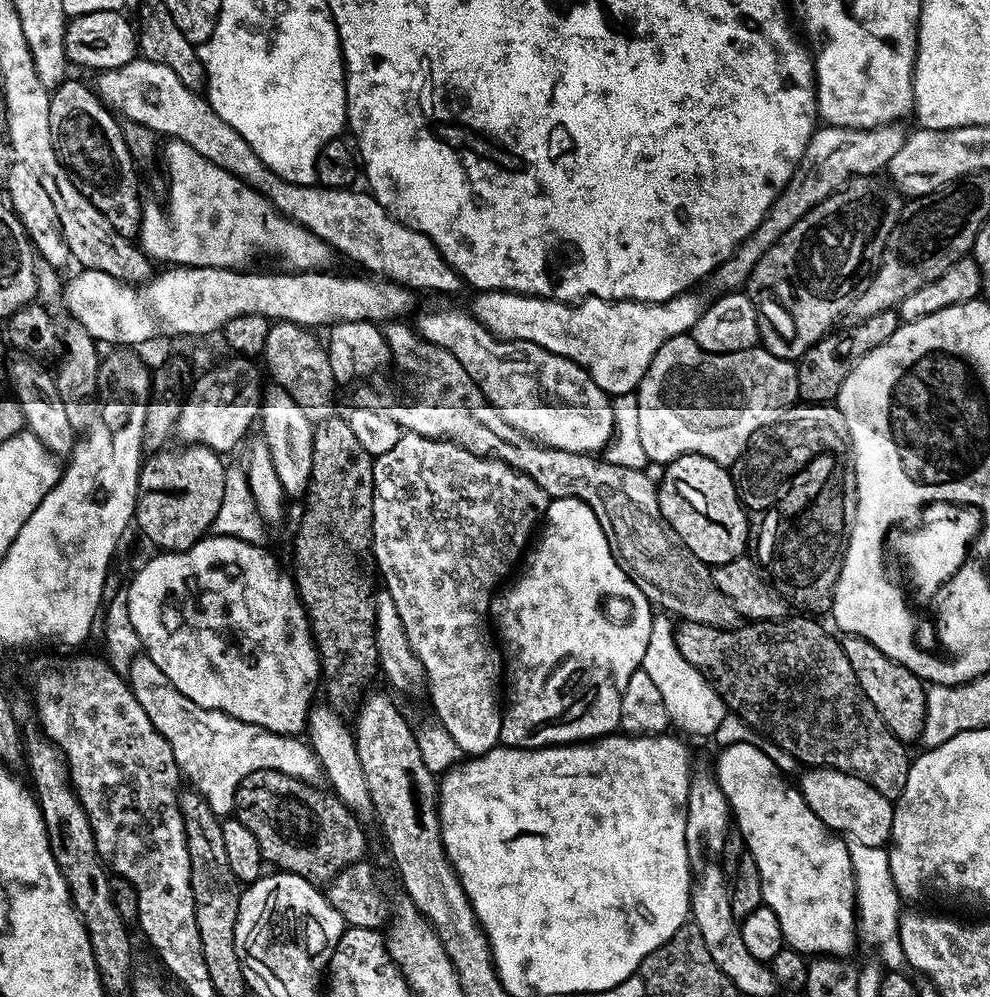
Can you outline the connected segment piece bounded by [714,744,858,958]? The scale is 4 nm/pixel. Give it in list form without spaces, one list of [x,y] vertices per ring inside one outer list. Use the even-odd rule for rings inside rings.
[[[732,744],[722,749],[716,760],[714,775],[727,795],[731,815],[740,816],[738,825],[744,847],[753,856],[761,875],[763,903],[778,914],[785,945],[805,954],[847,957],[848,951],[858,941],[856,879],[852,873],[848,844],[837,833],[825,828],[818,814],[806,806],[800,791],[793,785],[791,788],[780,777],[775,762],[762,749],[752,744]]]

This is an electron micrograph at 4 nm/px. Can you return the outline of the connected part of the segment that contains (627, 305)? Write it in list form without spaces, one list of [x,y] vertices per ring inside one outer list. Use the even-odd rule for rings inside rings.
[[[485,292],[475,293],[470,313],[482,326],[486,326],[493,336],[502,340],[521,340],[534,346],[550,350],[578,367],[584,368],[586,374],[609,397],[626,396],[635,393],[642,378],[658,350],[670,338],[691,333],[694,322],[703,314],[705,305],[700,304],[696,294],[681,294],[662,304],[651,304],[641,300],[581,300],[577,304],[563,304],[557,300],[544,300],[540,296],[521,296],[519,292]]]

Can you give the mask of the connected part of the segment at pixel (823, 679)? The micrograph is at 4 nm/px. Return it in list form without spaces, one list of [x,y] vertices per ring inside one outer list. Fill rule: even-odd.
[[[808,614],[803,615],[796,617],[793,615],[791,618],[783,620],[748,622],[743,626],[735,627],[717,627],[715,624],[699,624],[698,622],[686,620],[676,628],[676,645],[682,654],[682,658],[686,658],[686,662],[690,662],[690,666],[697,668],[711,682],[714,690],[723,698],[724,705],[728,707],[729,713],[735,714],[737,712],[746,723],[753,724],[756,728],[761,728],[782,751],[789,752],[792,756],[797,756],[804,763],[804,766],[808,768],[837,768],[843,772],[849,772],[866,782],[870,782],[870,786],[874,786],[874,790],[878,790],[878,794],[882,794],[886,799],[894,802],[902,794],[902,790],[906,790],[910,755],[908,756],[907,750],[904,749],[907,748],[905,741],[899,740],[886,726],[886,722],[882,722],[878,710],[874,710],[874,706],[866,698],[864,691],[858,686],[858,678],[854,674],[854,666],[850,666],[850,658],[846,658],[846,650],[843,643],[839,639],[835,640],[816,621],[819,619],[813,618]]]

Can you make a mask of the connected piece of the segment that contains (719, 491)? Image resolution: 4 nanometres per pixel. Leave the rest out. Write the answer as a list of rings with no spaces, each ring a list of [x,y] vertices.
[[[685,450],[680,457],[674,458],[668,464],[663,465],[661,476],[658,476],[658,506],[660,507],[660,519],[670,525],[674,534],[682,538],[682,542],[704,564],[719,566],[729,564],[731,560],[745,555],[750,544],[750,516],[742,503],[739,494],[736,493],[736,483],[732,481],[731,471],[718,462],[711,460],[699,450]]]

